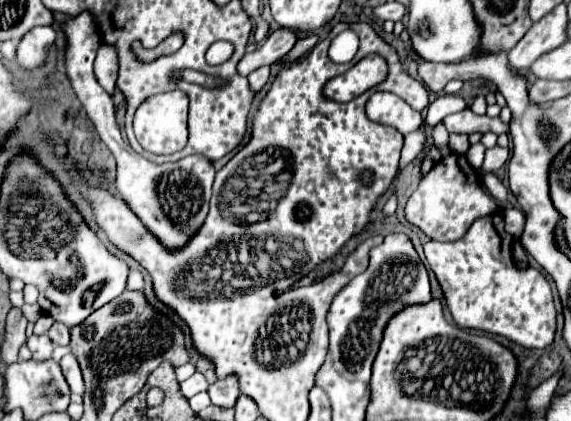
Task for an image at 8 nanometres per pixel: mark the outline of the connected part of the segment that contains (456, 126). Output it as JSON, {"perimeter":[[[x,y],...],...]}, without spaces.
{"perimeter":[[[471,108],[449,114],[441,122],[447,128],[447,132],[457,132],[457,134],[471,134],[471,132],[481,132],[483,134],[483,130],[491,130],[495,134],[509,132],[509,126],[503,124],[501,118],[489,118],[485,114],[477,116],[477,114],[471,112]]]}

